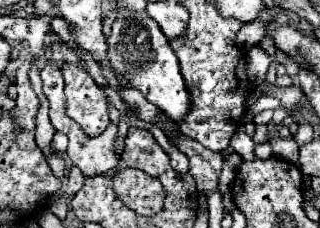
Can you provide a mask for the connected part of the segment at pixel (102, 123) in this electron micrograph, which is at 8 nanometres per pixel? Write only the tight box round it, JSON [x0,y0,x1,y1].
[62,63,110,137]

